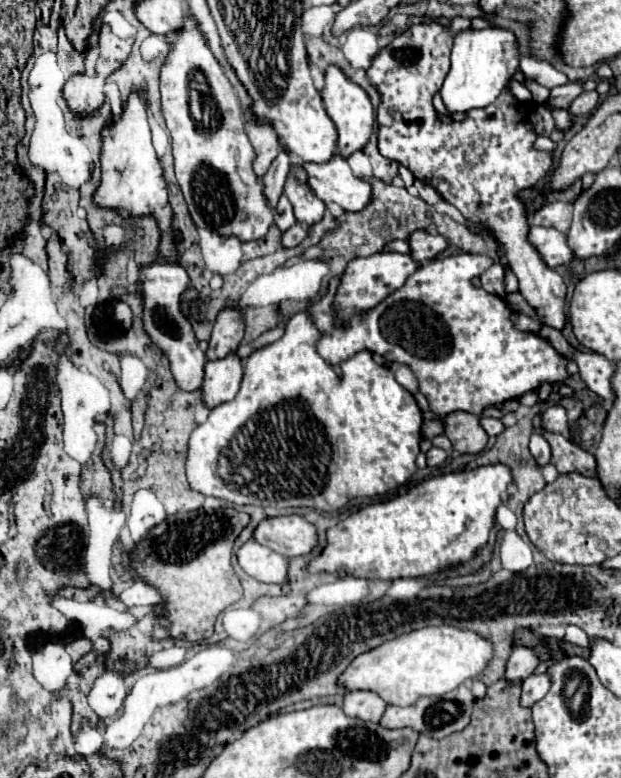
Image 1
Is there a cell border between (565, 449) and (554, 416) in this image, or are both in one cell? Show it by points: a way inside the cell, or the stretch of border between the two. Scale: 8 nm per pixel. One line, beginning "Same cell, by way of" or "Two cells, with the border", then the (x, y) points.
Two cells, with the border (540, 416), (540, 426), (545, 431), (569, 437)

